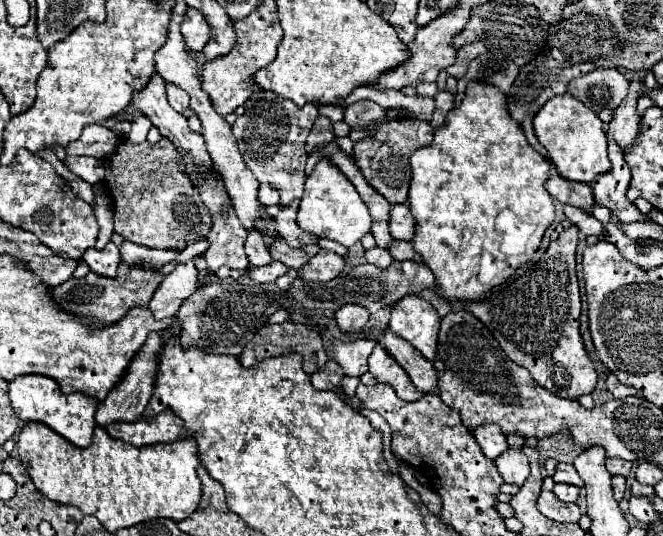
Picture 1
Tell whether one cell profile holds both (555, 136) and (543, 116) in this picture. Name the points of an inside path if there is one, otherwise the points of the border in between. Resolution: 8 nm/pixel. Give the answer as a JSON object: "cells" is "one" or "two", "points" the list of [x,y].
{"cells":"one","points":[[556,124]]}

